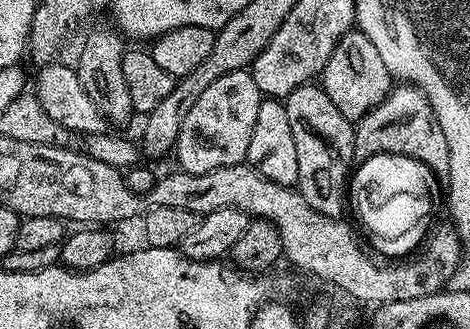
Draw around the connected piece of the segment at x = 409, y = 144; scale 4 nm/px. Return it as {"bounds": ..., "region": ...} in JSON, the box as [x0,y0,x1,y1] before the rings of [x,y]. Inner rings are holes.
{"bounds":[354,85,448,181],"region":[[[413,85],[395,86],[383,103],[357,120],[354,129],[355,160],[361,161],[373,155],[412,157],[428,165],[439,181],[448,180],[448,140],[444,138],[444,129],[440,129],[432,113],[432,105],[420,88]]]}

